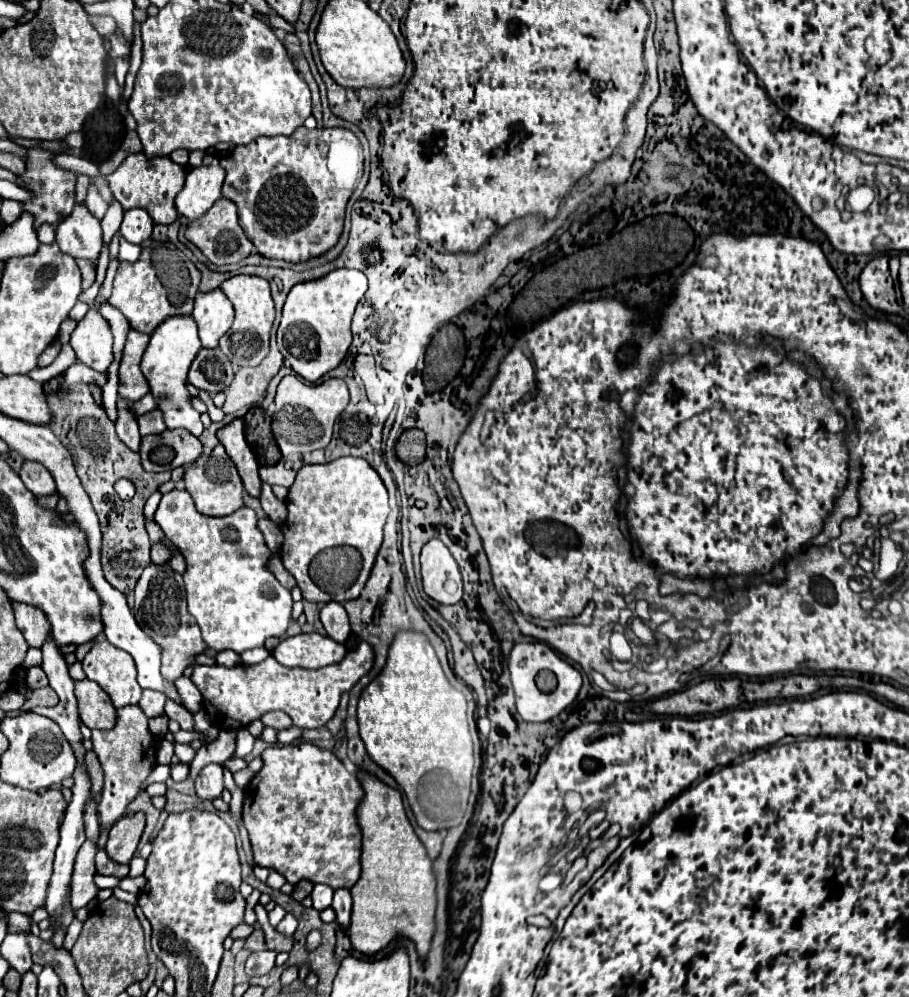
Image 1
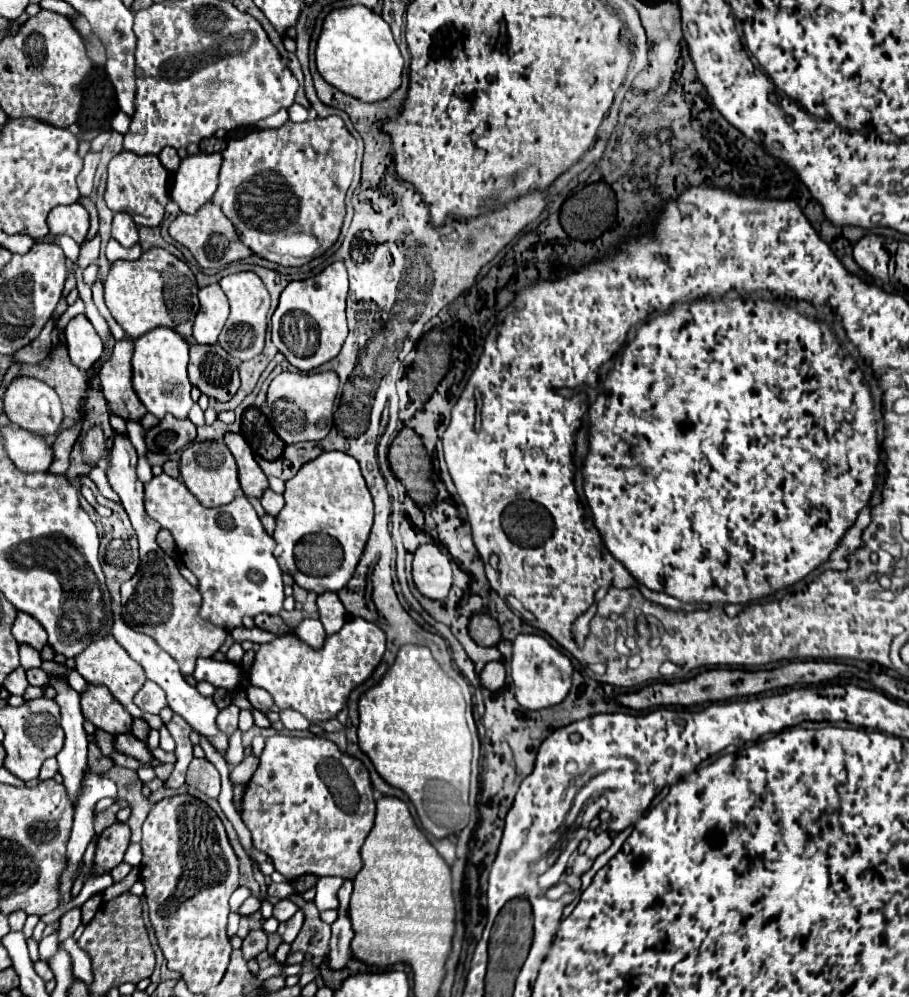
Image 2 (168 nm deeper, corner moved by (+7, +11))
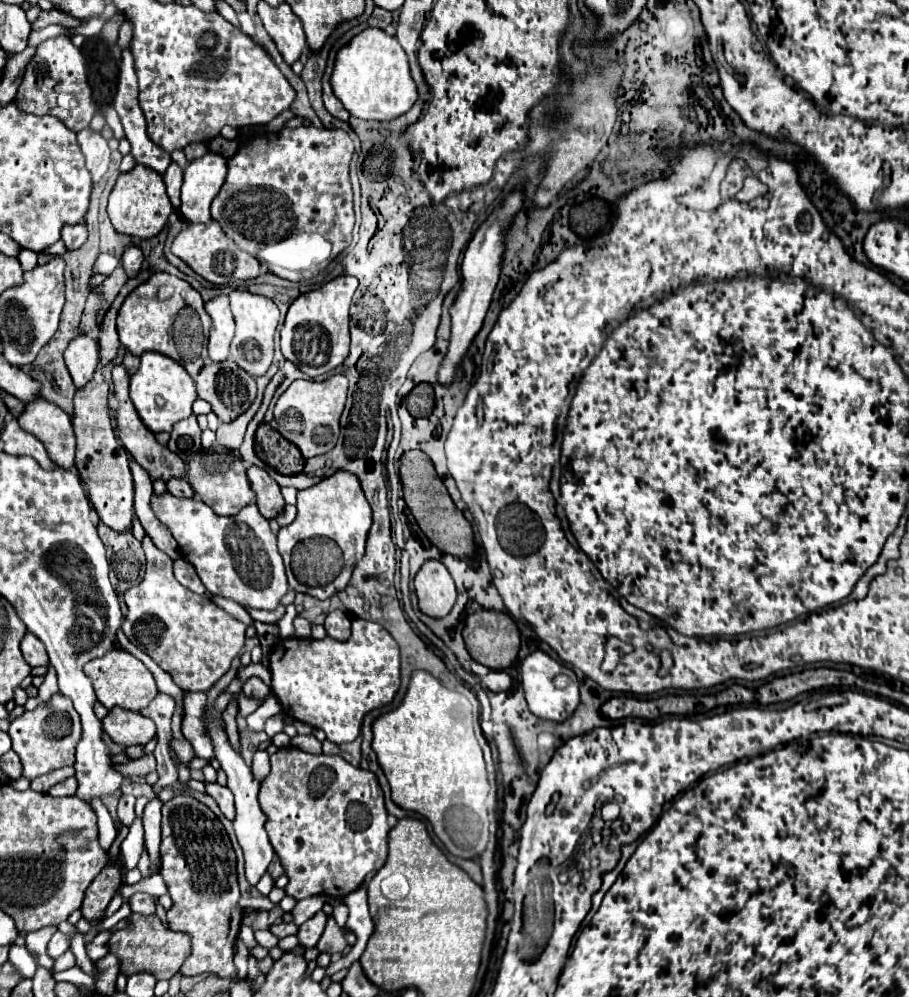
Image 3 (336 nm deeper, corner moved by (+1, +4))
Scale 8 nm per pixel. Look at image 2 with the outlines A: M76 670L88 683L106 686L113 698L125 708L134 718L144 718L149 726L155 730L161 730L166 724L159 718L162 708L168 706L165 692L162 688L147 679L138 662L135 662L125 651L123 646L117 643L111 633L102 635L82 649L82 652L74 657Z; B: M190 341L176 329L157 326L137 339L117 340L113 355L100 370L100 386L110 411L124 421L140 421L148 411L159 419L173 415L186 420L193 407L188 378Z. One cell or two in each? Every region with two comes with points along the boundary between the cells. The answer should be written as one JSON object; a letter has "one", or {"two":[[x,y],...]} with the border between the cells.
{"A":{"two":[[147,679],[133,694],[133,702],[144,712],[158,715]]},"B":{"two":[[134,339],[131,356],[132,388],[147,411]]}}

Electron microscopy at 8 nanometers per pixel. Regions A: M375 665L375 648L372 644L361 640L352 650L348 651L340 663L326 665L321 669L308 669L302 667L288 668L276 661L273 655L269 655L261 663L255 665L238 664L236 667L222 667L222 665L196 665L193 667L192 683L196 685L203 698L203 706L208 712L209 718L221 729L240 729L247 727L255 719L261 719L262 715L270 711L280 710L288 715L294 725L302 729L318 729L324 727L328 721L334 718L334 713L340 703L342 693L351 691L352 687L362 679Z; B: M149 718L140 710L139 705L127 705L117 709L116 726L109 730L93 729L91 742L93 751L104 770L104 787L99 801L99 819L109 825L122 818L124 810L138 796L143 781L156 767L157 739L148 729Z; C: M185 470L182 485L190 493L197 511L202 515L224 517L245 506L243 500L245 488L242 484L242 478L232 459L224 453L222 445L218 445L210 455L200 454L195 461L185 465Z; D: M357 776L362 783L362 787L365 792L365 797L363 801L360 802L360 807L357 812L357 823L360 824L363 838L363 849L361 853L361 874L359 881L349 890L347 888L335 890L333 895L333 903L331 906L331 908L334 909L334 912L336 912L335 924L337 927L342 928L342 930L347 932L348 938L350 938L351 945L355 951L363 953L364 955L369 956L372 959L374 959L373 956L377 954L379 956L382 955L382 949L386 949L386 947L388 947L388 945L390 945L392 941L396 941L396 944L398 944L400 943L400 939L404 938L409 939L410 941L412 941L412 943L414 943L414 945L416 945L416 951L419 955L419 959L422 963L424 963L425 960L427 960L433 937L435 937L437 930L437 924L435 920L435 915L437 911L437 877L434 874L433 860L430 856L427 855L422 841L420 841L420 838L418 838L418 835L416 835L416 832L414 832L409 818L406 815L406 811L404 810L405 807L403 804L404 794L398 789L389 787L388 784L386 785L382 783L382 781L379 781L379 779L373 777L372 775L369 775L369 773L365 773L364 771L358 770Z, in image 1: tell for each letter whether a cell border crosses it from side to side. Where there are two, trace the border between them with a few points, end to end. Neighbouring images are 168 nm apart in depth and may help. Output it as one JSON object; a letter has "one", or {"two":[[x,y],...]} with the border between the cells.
{"A":"one","B":"one","C":"one","D":{"two":[[349,889],[352,905],[350,924],[347,931]]}}

